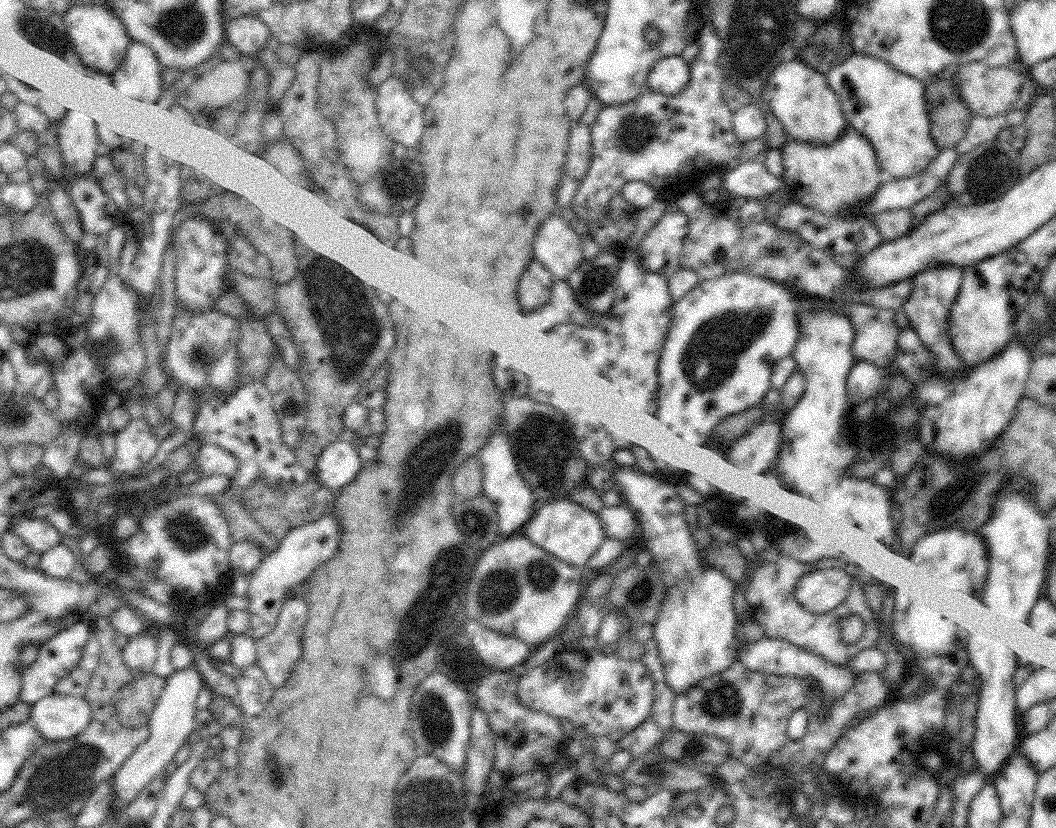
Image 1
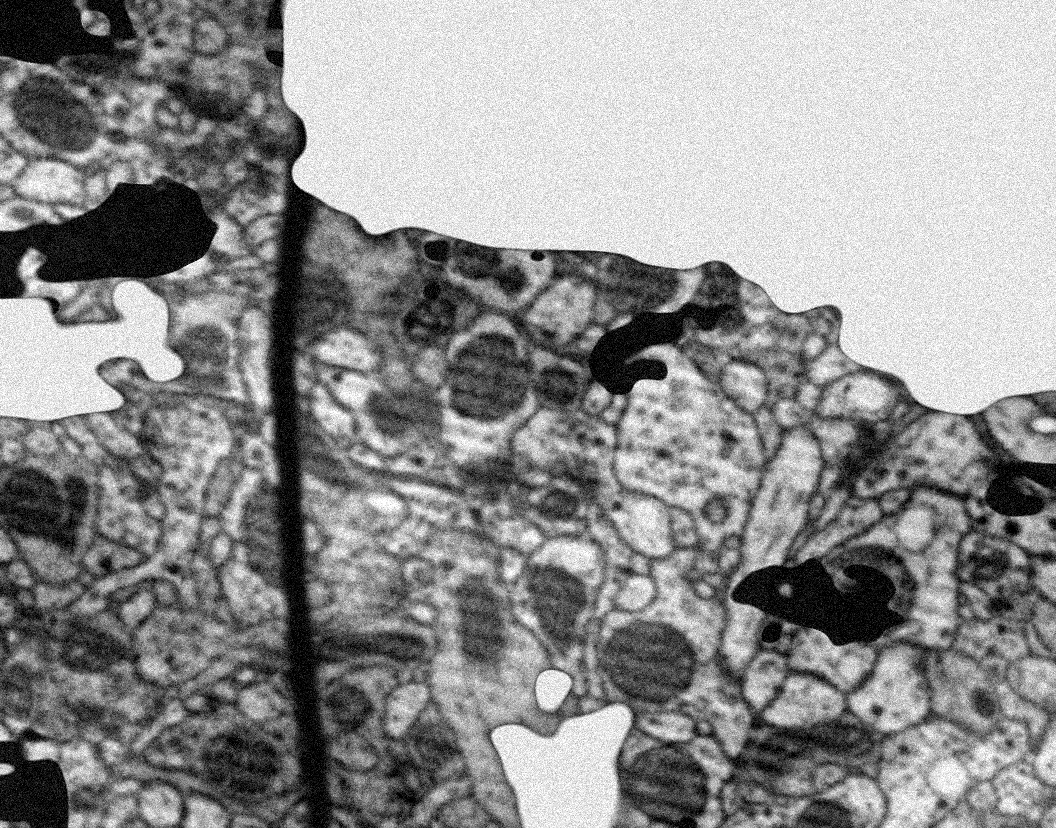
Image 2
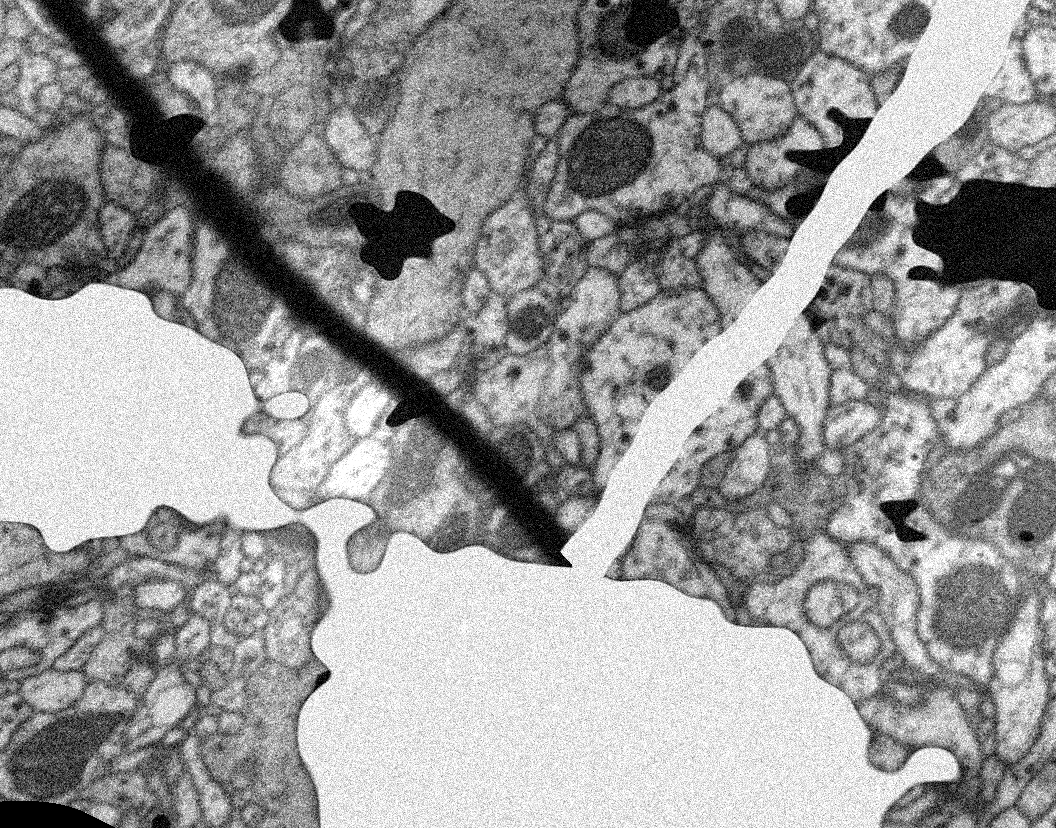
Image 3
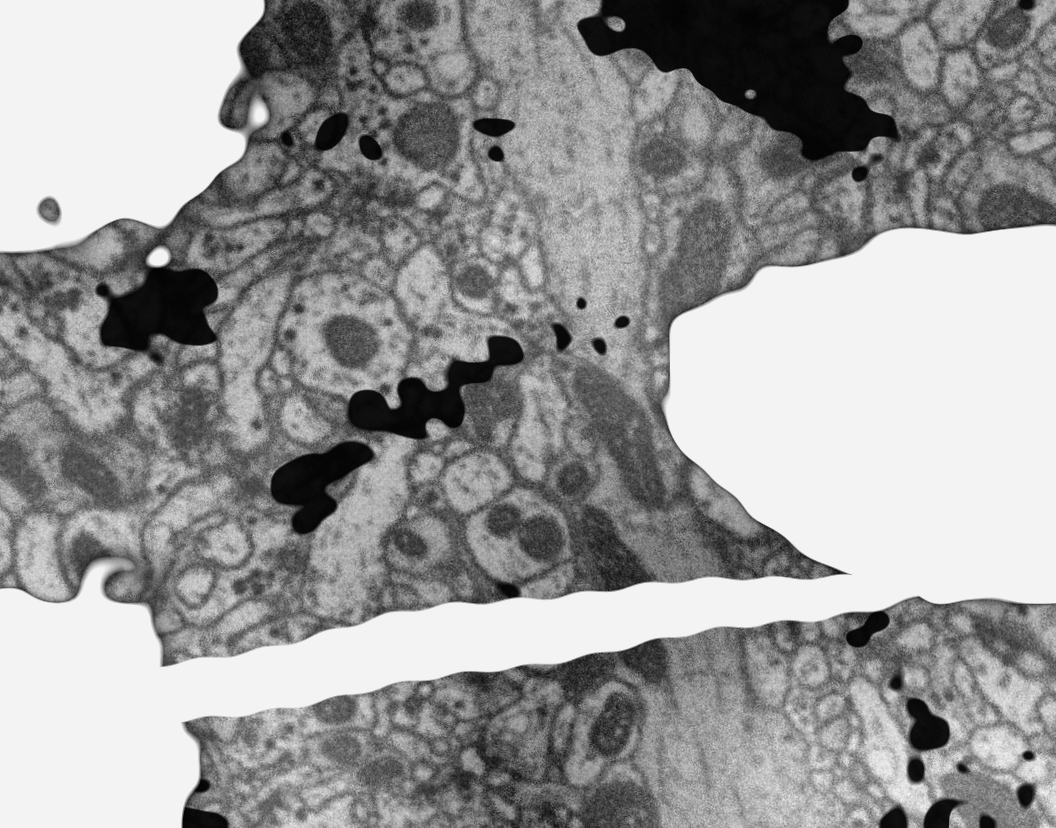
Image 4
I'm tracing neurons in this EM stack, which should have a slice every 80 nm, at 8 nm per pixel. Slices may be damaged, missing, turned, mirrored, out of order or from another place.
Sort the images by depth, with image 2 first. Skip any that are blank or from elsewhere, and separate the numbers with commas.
2, 3, 4, 1

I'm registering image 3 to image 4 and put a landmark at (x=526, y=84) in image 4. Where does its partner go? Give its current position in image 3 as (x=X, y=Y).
(x=498, y=117)

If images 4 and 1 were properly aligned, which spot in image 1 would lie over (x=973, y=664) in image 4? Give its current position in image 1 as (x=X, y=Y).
(x=81, y=645)

